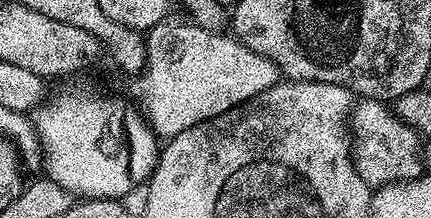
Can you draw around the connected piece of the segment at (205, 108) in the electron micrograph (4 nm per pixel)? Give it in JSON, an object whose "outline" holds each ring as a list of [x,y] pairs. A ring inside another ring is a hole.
{"outline":[[[174,20],[162,21],[145,34],[146,67],[131,80],[134,82],[130,85],[129,96],[136,102],[147,125],[153,129],[155,137],[169,139],[180,135],[180,131],[188,131],[188,127],[196,127],[216,115],[224,115],[224,111],[243,105],[248,99],[278,84],[280,74],[277,67],[264,55],[252,51],[237,37],[222,31],[205,29],[193,23],[181,25]]]}

